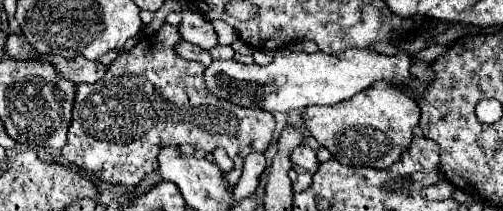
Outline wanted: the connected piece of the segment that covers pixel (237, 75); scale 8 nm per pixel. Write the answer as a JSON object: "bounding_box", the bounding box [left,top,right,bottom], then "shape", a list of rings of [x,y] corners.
{"bounding_box":[205,49,413,113],"shape":[[[279,49],[275,59],[267,65],[245,65],[237,61],[213,61],[205,73],[205,87],[211,95],[227,99],[235,105],[249,109],[263,109],[269,113],[275,111],[293,111],[305,109],[309,105],[335,105],[339,101],[351,99],[355,93],[367,89],[373,81],[385,79],[395,83],[405,83],[411,75],[409,69],[413,65],[413,57],[399,53],[395,57],[379,55],[375,51],[345,51],[343,55],[325,55],[317,53],[291,53],[287,49]]]}

